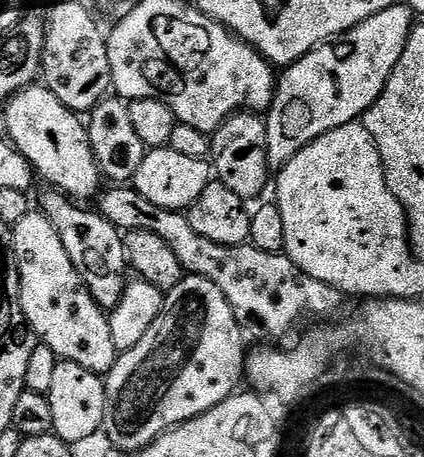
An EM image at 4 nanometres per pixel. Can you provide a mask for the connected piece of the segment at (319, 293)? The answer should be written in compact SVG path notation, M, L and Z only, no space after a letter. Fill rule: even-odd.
M114 186L111 189L111 192L103 191L100 196L100 211L104 219L127 233L147 232L164 238L164 242L176 250L176 258L180 258L183 273L216 282L243 325L254 324L256 331L274 339L271 341L282 342L278 340L292 335L301 324L332 315L344 301L343 293L324 282L316 282L312 274L304 274L304 270L300 270L292 258L281 252L269 253L254 247L250 242L235 248L220 246L212 242L212 238L196 234L190 225L189 215L164 210L148 202L148 198L130 186Z

